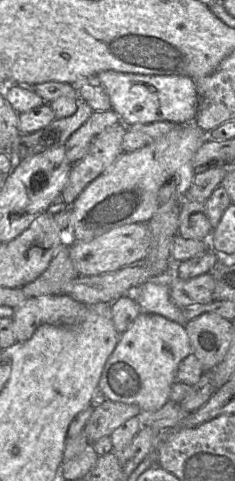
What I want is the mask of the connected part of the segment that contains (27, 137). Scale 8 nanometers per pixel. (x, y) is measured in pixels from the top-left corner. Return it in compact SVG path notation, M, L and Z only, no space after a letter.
M77 97L77 109L69 117L55 119L48 126L31 134L21 134L17 141L17 156L20 160L46 149L64 145L92 115L92 108Z

